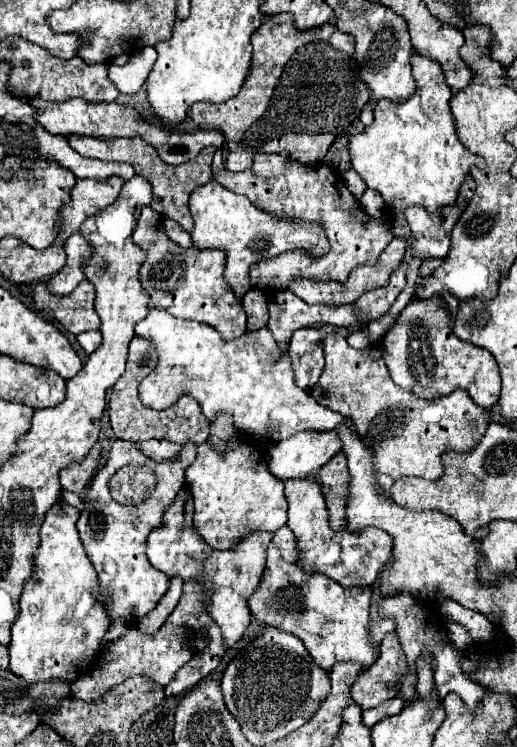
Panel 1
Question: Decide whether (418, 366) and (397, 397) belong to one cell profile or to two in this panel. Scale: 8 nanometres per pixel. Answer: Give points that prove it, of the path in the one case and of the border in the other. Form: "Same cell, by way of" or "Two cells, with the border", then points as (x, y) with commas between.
Two cells, with the border (382, 350), (382, 357), (389, 369), (389, 374), (393, 382), (396, 382), (401, 388), (414, 392), (425, 400), (434, 400), (435, 398), (447, 395)

